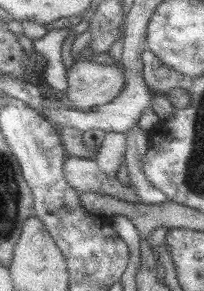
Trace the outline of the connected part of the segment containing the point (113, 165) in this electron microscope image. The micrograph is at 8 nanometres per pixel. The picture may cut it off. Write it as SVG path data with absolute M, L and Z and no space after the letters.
M105 132L93 159L106 176L115 178L120 168L120 158L125 155L126 147L125 133Z

